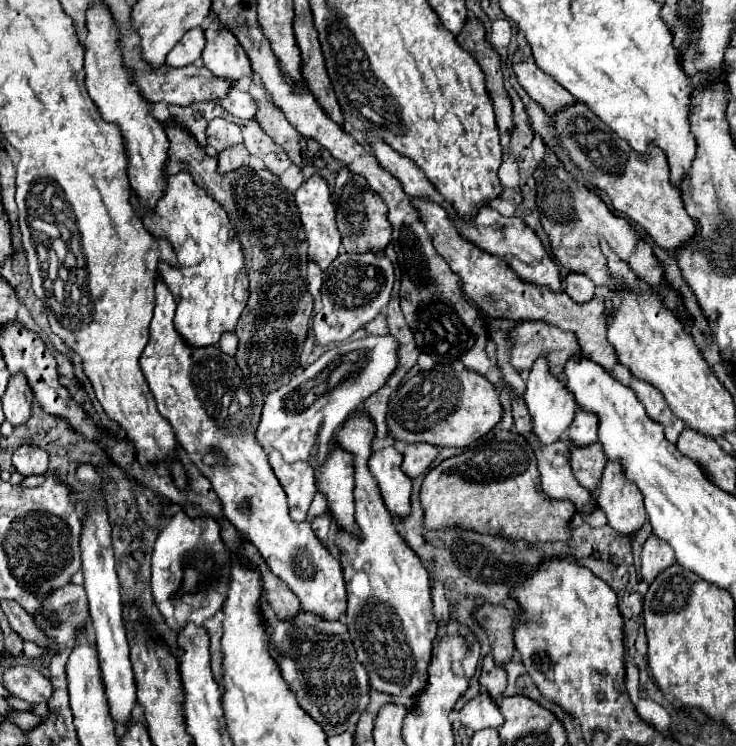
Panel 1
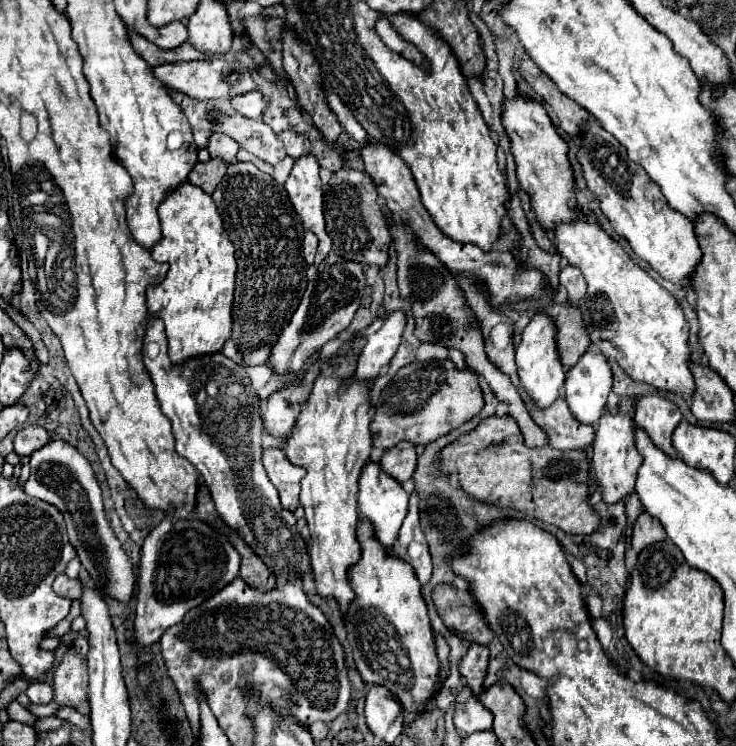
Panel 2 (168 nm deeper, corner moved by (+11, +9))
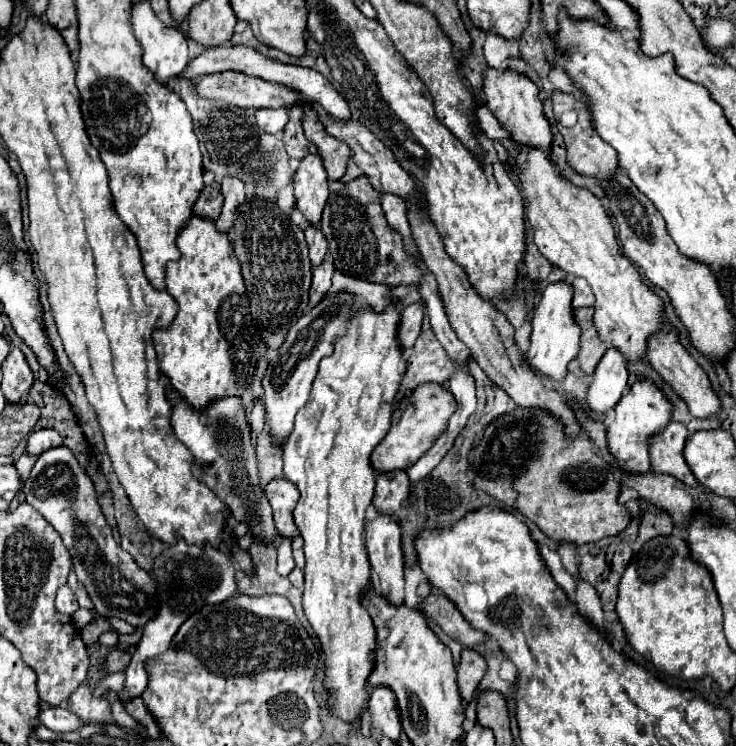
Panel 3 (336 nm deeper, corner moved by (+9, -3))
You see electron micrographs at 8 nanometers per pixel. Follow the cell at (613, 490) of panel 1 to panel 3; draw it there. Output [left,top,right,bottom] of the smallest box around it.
[607,382,671,474]

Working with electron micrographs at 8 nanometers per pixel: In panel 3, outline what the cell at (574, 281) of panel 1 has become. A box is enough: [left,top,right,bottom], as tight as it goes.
[571,278,595,308]

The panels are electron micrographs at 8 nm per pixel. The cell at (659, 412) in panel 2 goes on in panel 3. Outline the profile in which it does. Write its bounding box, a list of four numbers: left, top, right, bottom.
[649,422,697,486]

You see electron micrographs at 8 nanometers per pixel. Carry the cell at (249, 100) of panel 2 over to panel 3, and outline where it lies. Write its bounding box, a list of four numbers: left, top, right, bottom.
[255,108,287,134]

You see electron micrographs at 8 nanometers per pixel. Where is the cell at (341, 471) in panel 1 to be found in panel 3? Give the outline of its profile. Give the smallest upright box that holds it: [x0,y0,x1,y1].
[283,304,405,722]

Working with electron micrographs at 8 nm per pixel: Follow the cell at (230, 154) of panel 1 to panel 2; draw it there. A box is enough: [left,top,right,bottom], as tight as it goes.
[189,158,227,194]

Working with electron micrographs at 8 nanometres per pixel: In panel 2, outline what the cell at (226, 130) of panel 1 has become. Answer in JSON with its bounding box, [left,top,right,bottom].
[207,132,239,164]

